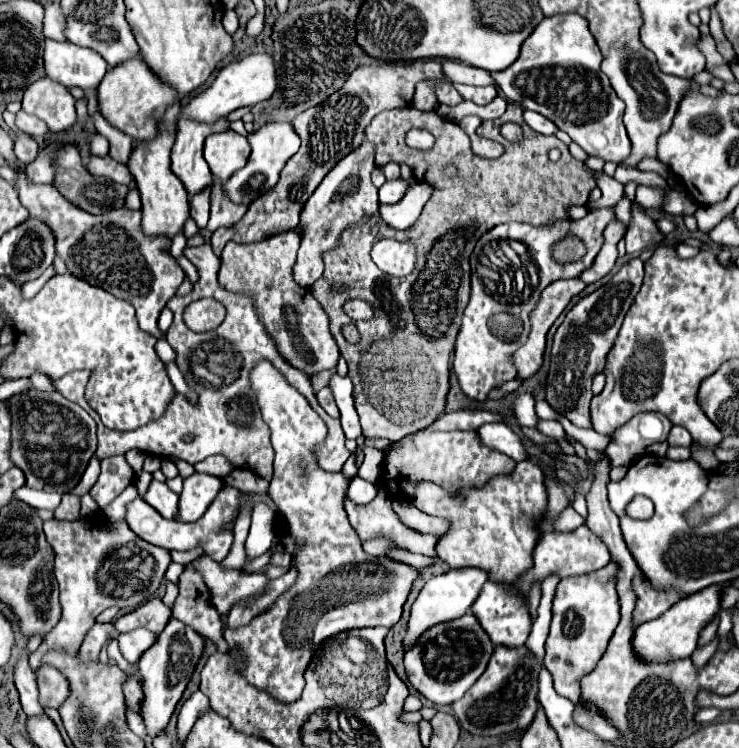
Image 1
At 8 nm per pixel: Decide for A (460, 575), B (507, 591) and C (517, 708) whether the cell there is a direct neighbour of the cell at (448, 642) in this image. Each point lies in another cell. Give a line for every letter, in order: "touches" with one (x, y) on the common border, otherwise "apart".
A: touches (434, 624)
B: touches (482, 627)
C: touches (477, 679)

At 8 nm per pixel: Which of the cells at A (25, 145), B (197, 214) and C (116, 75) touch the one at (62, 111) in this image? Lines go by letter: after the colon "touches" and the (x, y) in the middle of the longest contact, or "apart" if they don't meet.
A: apart
B: apart
C: apart

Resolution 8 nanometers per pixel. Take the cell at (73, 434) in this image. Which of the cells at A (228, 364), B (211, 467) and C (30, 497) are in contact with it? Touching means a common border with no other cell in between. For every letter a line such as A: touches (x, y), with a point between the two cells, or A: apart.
A: touches (85, 411)
B: apart
C: touches (42, 490)

